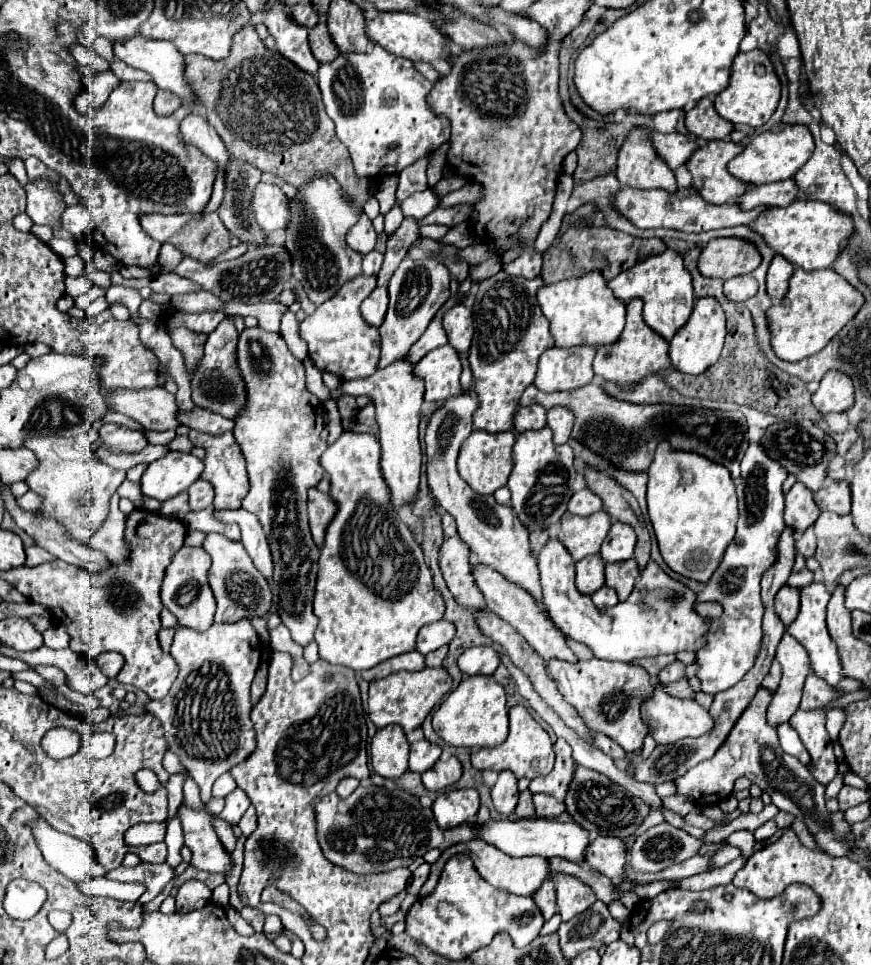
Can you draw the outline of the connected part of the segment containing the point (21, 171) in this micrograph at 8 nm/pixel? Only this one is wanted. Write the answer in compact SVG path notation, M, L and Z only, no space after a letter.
M5 158L5 166L9 168L9 172L19 180L21 186L25 186L27 182L27 172L25 172L25 164L21 158Z

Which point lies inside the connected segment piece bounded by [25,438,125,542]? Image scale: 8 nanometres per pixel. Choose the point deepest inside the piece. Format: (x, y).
(73, 481)

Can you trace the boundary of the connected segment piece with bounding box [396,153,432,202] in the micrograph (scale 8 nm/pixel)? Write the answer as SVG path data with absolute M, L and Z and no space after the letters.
M427 154L420 160L415 160L411 166L407 166L399 174L399 183L396 191L396 199L399 202L405 200L415 192L428 188L426 170L431 154Z

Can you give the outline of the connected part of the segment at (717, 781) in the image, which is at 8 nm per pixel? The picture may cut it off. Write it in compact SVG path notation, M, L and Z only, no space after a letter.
M759 686L755 698L751 700L747 710L737 720L735 728L731 730L723 748L719 748L713 758L699 762L699 766L693 766L691 770L687 770L683 776L679 776L675 780L677 794L695 800L701 806L717 804L719 800L705 800L705 796L727 798L733 790L735 780L745 776L753 784L757 784L761 790L769 792L773 804L779 810L791 812L799 820L803 820L807 824L807 828L815 834L817 844L829 856L847 856L847 844L837 842L835 834L837 834L837 838L847 836L849 842L853 844L853 834L849 830L849 824L843 820L843 814L829 814L827 812L825 798L823 798L825 786L819 784L815 778L811 782L811 774L809 774L807 766L803 766L795 756L781 750L779 736L777 736L777 726L771 726L767 722L767 706L771 704L771 698L773 698L773 692Z

